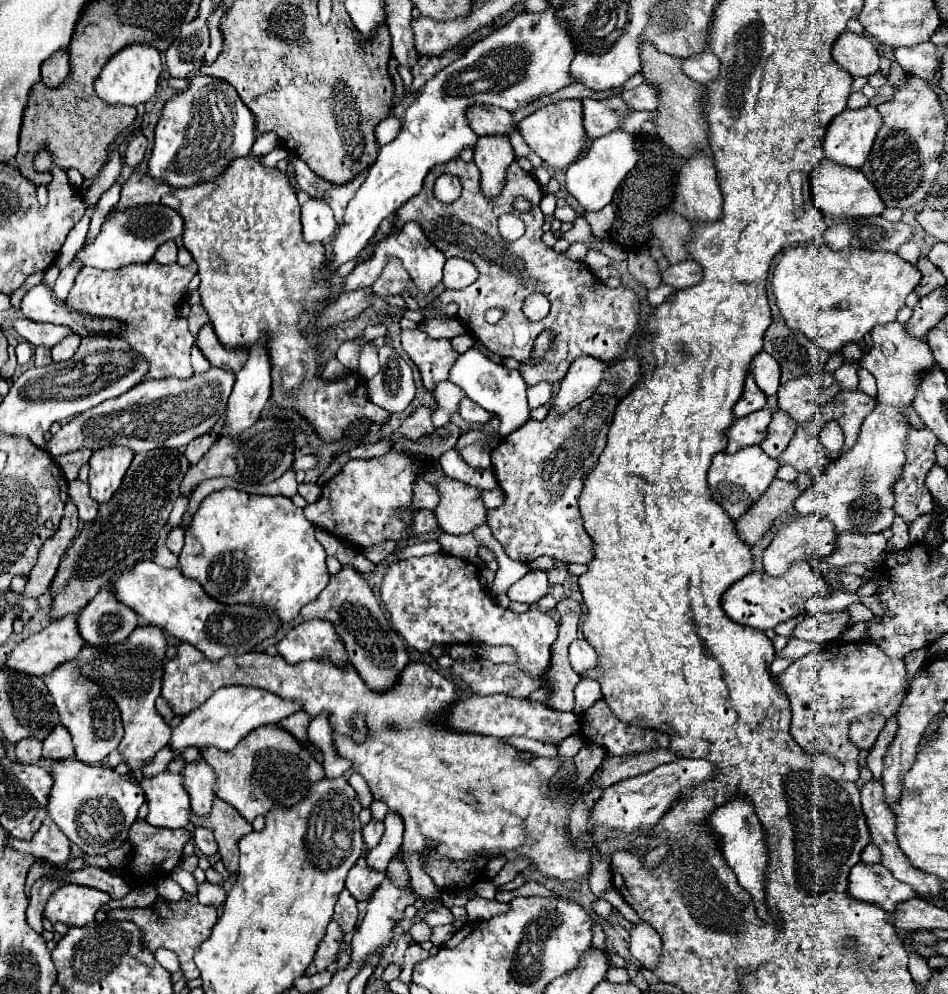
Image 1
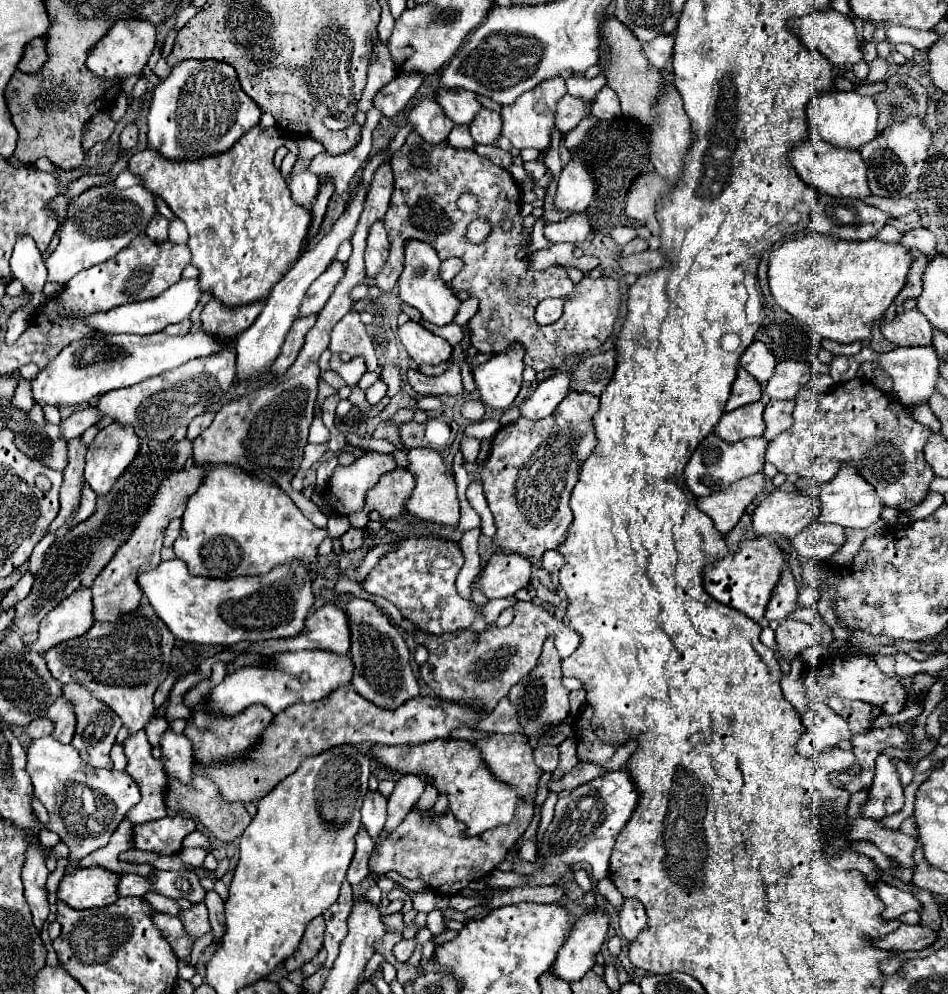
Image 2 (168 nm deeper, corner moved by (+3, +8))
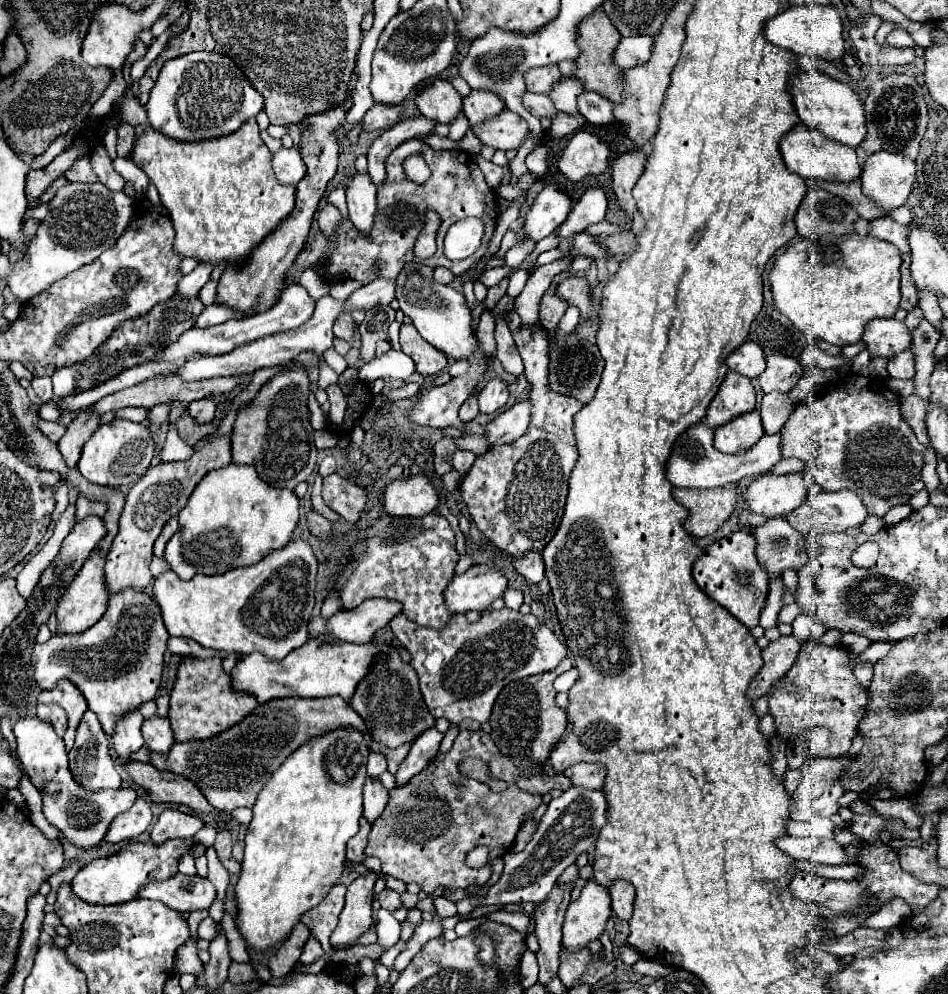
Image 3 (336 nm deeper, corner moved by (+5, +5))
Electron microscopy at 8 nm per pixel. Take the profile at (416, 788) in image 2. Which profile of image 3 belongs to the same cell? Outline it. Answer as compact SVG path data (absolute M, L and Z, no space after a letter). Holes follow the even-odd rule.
M435 727L427 729L423 735L419 735L415 739L415 743L411 745L407 757L399 765L397 785L405 785L413 775L421 773L427 767L427 763L437 755L441 739L443 739L443 733L439 733Z

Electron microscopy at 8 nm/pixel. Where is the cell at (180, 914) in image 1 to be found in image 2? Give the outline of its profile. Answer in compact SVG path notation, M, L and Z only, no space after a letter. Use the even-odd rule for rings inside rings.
M203 902L191 904L191 908L181 910L181 914L177 916L183 924L183 928L193 936L193 940L199 940L201 936L211 932L211 924L207 918L207 908Z

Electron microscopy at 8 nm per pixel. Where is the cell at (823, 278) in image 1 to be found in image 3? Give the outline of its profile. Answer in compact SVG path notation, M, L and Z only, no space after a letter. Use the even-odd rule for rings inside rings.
M857 233L847 237L821 237L815 243L811 239L801 239L793 243L785 253L781 253L769 273L771 293L775 307L803 333L823 339L833 345L851 345L861 341L863 329L871 319L877 317L893 317L899 309L901 293L899 293L899 267L901 253L895 245L881 241L877 237L861 237Z

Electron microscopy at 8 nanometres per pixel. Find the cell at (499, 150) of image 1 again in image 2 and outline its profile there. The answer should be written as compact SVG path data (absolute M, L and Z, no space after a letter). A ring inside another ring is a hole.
M483 108L477 118L471 122L471 136L475 144L485 144L485 146L495 146L497 138L501 136L501 116L497 112L491 112Z

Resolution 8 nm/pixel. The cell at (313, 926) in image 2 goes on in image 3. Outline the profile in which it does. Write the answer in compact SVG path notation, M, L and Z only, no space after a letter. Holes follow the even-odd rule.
M303 923L295 925L295 929L287 937L287 941L277 949L275 955L269 957L271 977L285 977L293 969L293 965L299 961L299 955L303 951L303 945L309 935L311 935L311 931L307 929L307 925L303 925Z

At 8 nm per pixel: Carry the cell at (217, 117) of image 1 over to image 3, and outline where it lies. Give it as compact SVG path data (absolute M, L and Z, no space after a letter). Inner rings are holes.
M193 51L163 65L147 103L151 127L179 141L201 141L229 135L263 109L263 95L255 91L245 73L227 55Z

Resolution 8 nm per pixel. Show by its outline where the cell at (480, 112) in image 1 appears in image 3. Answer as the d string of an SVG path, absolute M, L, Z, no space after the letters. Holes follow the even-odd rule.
M435 79L415 97L415 105L427 119L437 123L451 123L461 111L463 97L451 87L449 81Z

